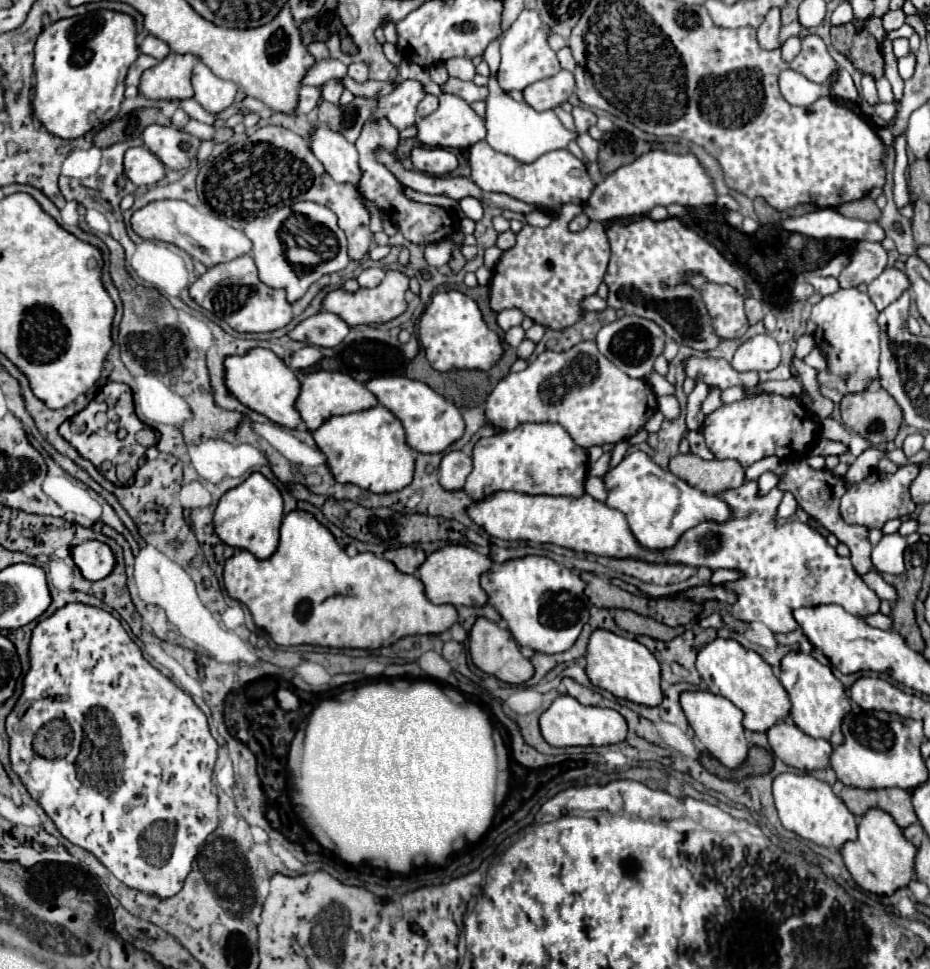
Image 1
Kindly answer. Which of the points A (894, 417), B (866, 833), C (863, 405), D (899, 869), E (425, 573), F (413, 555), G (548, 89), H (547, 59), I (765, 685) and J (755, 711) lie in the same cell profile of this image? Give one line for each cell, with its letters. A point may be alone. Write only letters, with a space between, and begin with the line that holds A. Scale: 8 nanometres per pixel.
A C
B D
E
F
G
H
I J

